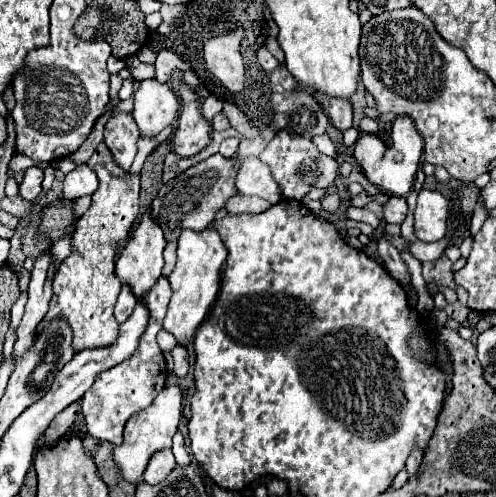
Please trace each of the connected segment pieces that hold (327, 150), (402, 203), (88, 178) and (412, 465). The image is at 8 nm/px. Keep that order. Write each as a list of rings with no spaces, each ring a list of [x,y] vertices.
[[[327,134],[315,136],[315,138],[313,138],[313,144],[317,146],[319,152],[323,152],[323,154],[327,154],[327,156],[337,156],[337,150],[335,150],[335,146],[333,146],[333,142],[329,140]]]
[[[391,196],[385,204],[385,222],[391,224],[403,224],[407,216],[407,200],[403,196]]]
[[[79,164],[73,172],[65,176],[65,186],[63,186],[63,198],[65,200],[77,200],[85,194],[93,194],[99,186],[97,172],[89,168],[87,164]]]
[[[417,450],[417,452],[413,452],[411,456],[409,456],[409,460],[407,460],[407,474],[409,474],[409,478],[415,478],[417,476],[417,472],[419,472],[419,466],[421,466],[421,460],[423,460],[423,456],[421,456],[421,452]]]

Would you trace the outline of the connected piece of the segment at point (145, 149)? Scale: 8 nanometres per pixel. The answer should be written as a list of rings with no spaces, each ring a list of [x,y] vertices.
[[[169,126],[165,128],[161,133],[153,138],[139,138],[137,142],[138,151],[134,158],[133,164],[130,168],[132,173],[140,173],[144,161],[147,157],[162,143],[168,141],[168,139],[174,134],[175,128]]]

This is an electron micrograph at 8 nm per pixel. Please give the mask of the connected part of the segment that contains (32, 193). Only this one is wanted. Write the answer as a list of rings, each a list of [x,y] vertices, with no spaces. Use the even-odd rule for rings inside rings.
[[[31,166],[23,174],[23,182],[19,186],[19,196],[25,200],[35,200],[41,192],[41,182],[43,182],[43,170],[37,166]]]

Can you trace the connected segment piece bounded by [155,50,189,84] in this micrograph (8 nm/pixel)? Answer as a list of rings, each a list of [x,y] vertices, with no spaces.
[[[161,50],[155,60],[155,68],[157,68],[157,80],[165,84],[169,82],[169,76],[175,70],[189,70],[189,64],[181,60],[177,54],[173,54],[171,50]]]

